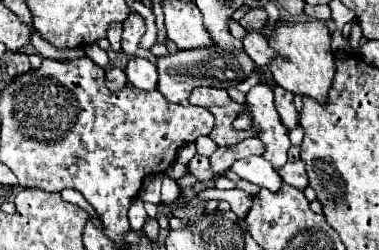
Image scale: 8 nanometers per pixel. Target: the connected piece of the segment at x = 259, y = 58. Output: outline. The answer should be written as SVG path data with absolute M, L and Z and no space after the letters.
M248 32L244 38L242 38L242 44L244 44L244 50L246 54L258 64L258 66L266 66L270 62L270 58L274 58L274 52L270 50L268 46L268 40L258 34L258 32Z

